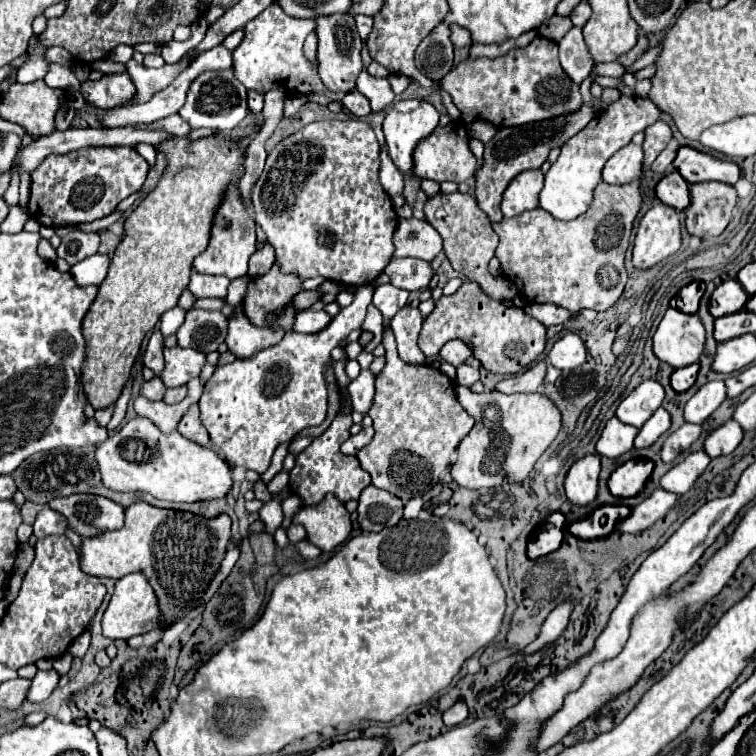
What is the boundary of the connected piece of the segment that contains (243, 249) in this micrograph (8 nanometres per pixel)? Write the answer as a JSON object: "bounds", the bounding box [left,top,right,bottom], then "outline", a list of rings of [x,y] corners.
{"bounds":[193,186,257,278],"outline":[[[237,186],[229,188],[221,208],[217,210],[217,218],[213,222],[211,242],[203,254],[199,254],[193,262],[195,270],[201,274],[223,274],[227,278],[241,278],[247,276],[249,258],[257,252],[257,234],[255,234],[255,220],[251,212],[241,204]]]}

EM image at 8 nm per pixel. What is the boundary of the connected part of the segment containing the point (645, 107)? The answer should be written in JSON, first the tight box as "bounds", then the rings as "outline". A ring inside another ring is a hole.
{"bounds":[539,96,661,220],"outline":[[[621,96],[617,102],[609,104],[579,134],[565,142],[557,162],[551,164],[551,170],[545,174],[545,186],[539,194],[539,206],[559,220],[573,220],[581,216],[593,202],[593,190],[601,182],[601,170],[605,162],[617,150],[627,146],[633,134],[643,132],[647,126],[655,124],[659,116],[661,110],[657,108],[657,104],[641,96]]]}

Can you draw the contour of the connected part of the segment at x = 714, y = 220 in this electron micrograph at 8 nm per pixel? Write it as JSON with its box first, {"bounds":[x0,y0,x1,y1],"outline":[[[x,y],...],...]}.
{"bounds":[685,182,737,238],"outline":[[[699,182],[691,184],[691,204],[687,208],[685,228],[691,236],[711,238],[719,236],[737,204],[737,194],[731,184],[725,182]]]}

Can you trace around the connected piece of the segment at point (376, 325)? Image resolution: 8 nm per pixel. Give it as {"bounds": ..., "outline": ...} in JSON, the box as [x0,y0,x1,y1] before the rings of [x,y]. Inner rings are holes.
{"bounds":[362,303,383,353],"outline":[[[371,303],[367,308],[367,314],[363,322],[362,330],[370,331],[374,337],[373,340],[364,347],[364,351],[372,353],[372,351],[382,342],[383,332],[383,316],[379,310]]]}

